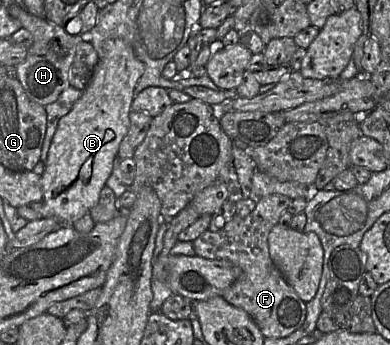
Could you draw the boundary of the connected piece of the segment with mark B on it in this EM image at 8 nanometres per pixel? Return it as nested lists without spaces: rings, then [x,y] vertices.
[[[111,39],[104,44],[103,57],[99,58],[88,86],[71,111],[59,120],[53,136],[44,172],[41,175],[42,218],[53,217],[60,226],[73,226],[74,222],[89,213],[90,209],[98,203],[100,192],[112,173],[120,143],[128,132],[135,86],[143,73],[144,63],[136,57],[128,43],[122,39]]]

